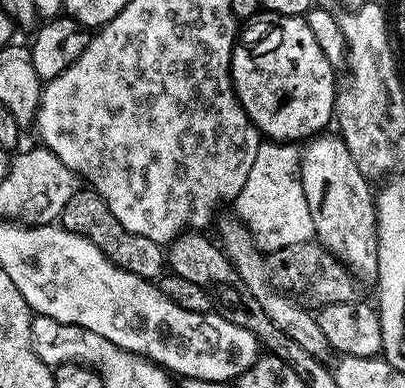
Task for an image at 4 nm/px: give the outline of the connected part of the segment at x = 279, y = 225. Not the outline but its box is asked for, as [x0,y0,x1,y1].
[234,140,315,251]

